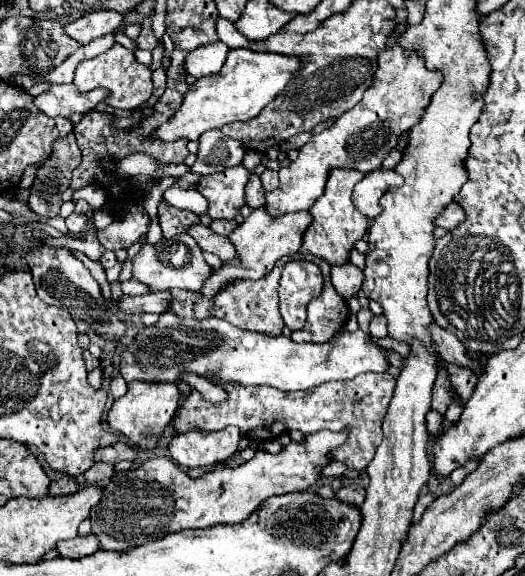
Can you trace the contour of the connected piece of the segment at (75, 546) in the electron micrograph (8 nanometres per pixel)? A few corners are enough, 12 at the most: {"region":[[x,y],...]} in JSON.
{"region":[[95,535],[59,541],[59,557],[81,559],[95,553]]}

